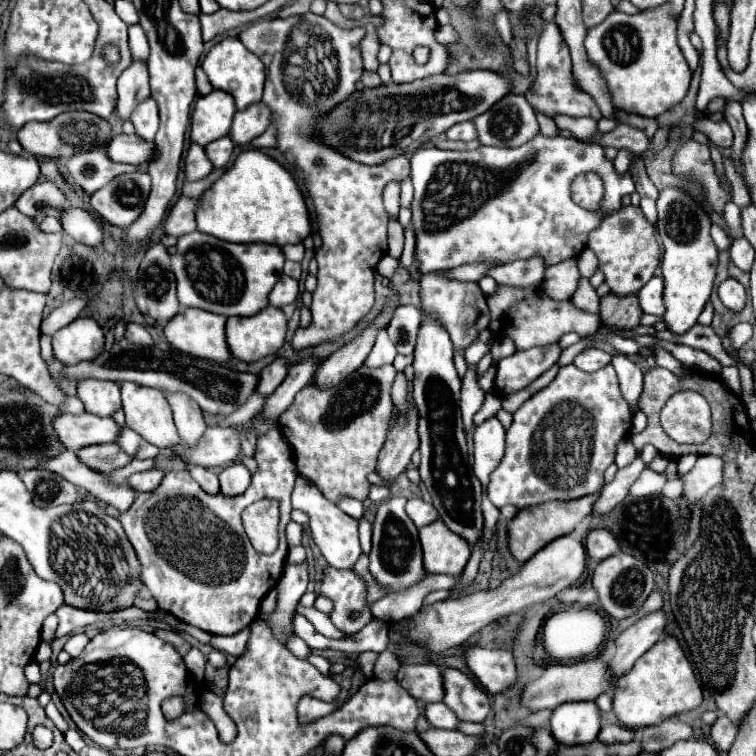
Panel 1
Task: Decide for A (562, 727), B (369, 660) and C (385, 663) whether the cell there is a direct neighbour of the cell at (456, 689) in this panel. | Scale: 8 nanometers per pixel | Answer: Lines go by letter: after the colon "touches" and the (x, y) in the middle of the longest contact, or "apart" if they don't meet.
A: apart
B: apart
C: apart

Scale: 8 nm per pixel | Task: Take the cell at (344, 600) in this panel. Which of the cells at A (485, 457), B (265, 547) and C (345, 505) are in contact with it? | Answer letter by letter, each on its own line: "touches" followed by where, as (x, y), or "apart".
A: apart
B: apart
C: apart

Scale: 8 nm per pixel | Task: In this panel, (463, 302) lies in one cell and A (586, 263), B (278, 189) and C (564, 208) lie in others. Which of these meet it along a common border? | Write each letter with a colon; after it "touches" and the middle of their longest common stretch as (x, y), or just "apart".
A: apart
B: apart
C: touches (434, 270)

